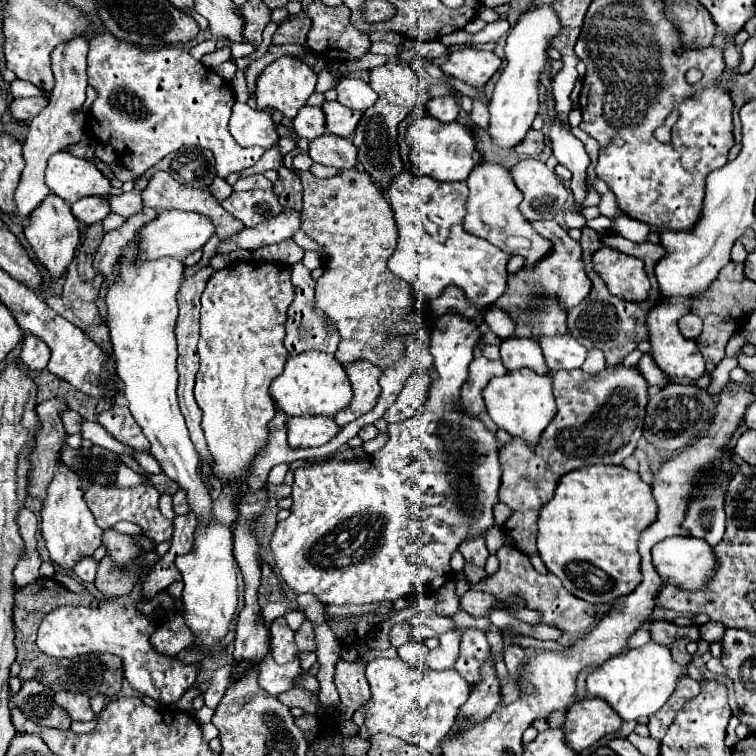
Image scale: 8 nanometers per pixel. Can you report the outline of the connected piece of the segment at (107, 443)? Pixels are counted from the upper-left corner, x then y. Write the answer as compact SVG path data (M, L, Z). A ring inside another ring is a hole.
M84 420L84 426L82 426L82 436L88 438L92 444L98 444L106 450L112 450L114 454L125 454L133 457L133 450L128 446L124 446L122 442L118 442L116 438L112 438L100 424L96 422L88 422Z

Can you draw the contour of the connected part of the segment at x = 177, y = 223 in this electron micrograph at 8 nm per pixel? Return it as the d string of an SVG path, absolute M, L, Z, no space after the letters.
M166 210L160 212L152 222L144 224L138 230L138 240L136 242L128 242L118 258L118 264L122 260L156 260L162 256L170 256L176 260L184 260L188 254L192 254L196 248L202 248L206 244L206 240L214 234L214 226L210 222L210 218L200 216L196 212L182 212L182 210Z

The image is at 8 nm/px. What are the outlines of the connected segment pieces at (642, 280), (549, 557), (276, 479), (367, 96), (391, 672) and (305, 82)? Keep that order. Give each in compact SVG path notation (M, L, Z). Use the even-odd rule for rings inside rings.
M600 248L594 252L592 264L614 296L628 302L644 302L648 298L650 280L640 258L612 248Z
M594 464L568 472L560 478L554 498L540 510L538 518L538 554L546 568L560 578L564 588L590 604L614 604L620 596L630 594L640 582L640 532L656 520L656 502L650 494L650 486L640 480L636 472L624 466Z
M286 464L274 466L274 468L270 470L270 474L268 474L268 484L282 484L286 472L288 472L288 466L286 466Z
M342 78L336 86L336 92L338 92L338 102L346 108L352 108L352 110L360 110L364 112L366 108L370 108L378 94L370 88L368 82L364 82L362 78Z
M400 658L370 660L366 664L366 680L372 690L372 698L364 706L368 734L390 734L428 752L432 752L452 732L456 714L472 690L456 670L418 670Z
M282 56L262 70L262 74L256 82L256 106L258 106L258 110L274 108L274 110L282 112L284 118L294 120L298 110L302 106L306 106L308 96L314 92L316 80L318 80L318 76L306 64L302 64L294 56Z

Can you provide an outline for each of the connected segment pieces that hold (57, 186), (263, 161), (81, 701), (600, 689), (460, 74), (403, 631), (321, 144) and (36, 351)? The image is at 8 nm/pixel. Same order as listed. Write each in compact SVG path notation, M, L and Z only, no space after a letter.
M56 152L48 158L44 182L52 194L68 204L84 196L104 196L110 192L110 182L94 164L76 158L70 152Z
M278 146L270 148L264 152L264 156L256 162L256 166L250 166L248 170L240 172L240 178L246 178L246 176L252 176L252 174L264 174L266 170L278 170L278 166L282 164L282 156L278 152Z
M58 692L54 694L54 702L64 708L72 720L92 720L94 714L90 710L90 698L84 694L72 694L72 692Z
M650 640L642 648L628 650L592 670L586 678L586 686L590 698L606 700L622 720L636 720L638 716L652 716L658 712L676 690L676 682L684 676L688 676L688 668L676 664L664 644Z
M464 48L464 50L452 52L440 68L444 74L450 74L474 88L482 88L494 76L500 64L502 60L494 52Z
M408 622L394 624L390 628L390 644L398 648L398 646L402 646L406 642L410 642L410 626L408 626Z
M324 134L316 140L312 140L310 150L308 150L308 154L314 162L334 166L340 170L348 170L358 164L356 152L358 150L352 144L352 140L342 138L342 136L334 136L334 134Z
M28 334L28 336L24 338L22 352L20 352L20 360L22 360L22 364L24 364L28 370L38 372L38 370L44 370L44 368L46 368L48 358L50 358L50 350L48 350L48 346L46 346L40 338Z

